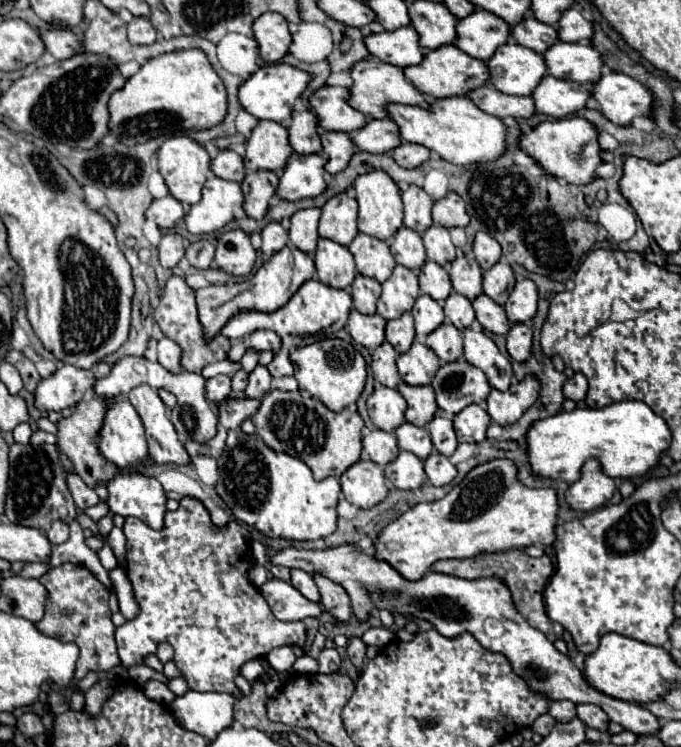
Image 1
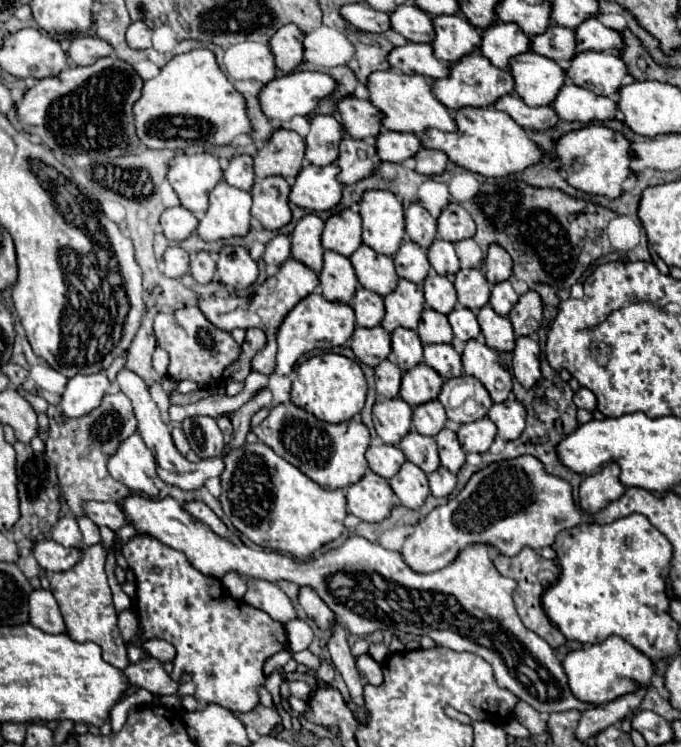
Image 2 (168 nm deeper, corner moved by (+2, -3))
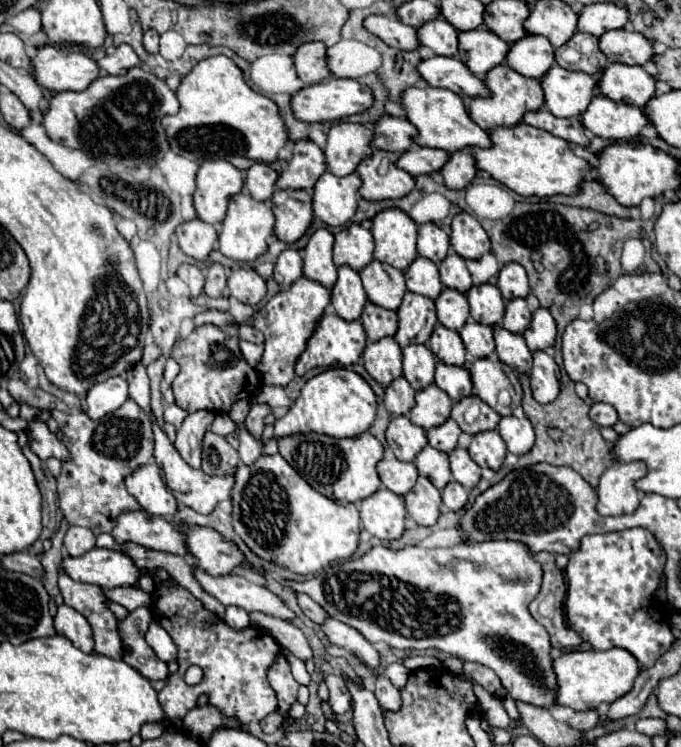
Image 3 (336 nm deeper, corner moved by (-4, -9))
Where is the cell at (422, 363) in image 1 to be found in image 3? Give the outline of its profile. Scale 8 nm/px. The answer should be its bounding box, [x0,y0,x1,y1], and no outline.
[410,384,452,430]

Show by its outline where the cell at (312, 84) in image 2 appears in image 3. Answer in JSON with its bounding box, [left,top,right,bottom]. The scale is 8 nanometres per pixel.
[292,78,374,122]

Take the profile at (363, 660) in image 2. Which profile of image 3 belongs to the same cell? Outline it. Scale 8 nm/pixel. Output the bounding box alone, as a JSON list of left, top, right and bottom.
[374,676,402,712]

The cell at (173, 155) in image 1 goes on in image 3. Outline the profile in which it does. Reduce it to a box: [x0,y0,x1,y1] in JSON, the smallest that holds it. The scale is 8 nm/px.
[194,160,244,224]

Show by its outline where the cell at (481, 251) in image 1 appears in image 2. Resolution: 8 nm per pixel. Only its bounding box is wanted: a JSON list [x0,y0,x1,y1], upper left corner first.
[482,244,512,284]

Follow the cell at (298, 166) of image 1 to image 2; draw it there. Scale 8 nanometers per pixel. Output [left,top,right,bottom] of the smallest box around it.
[288,164,342,212]

